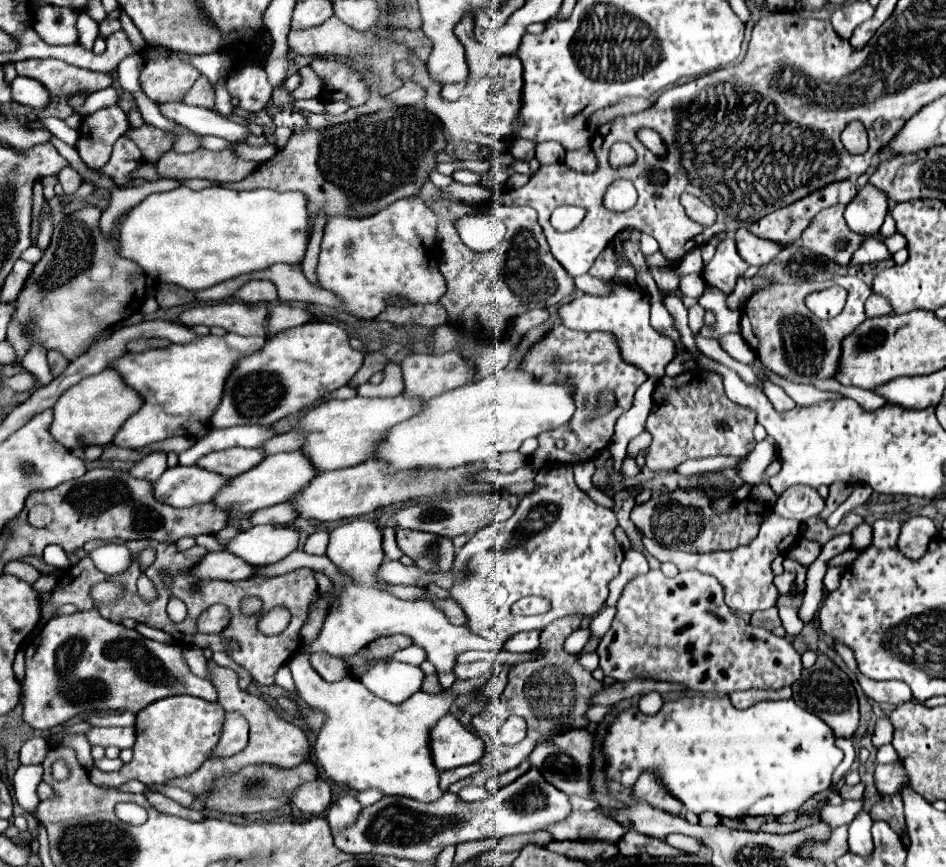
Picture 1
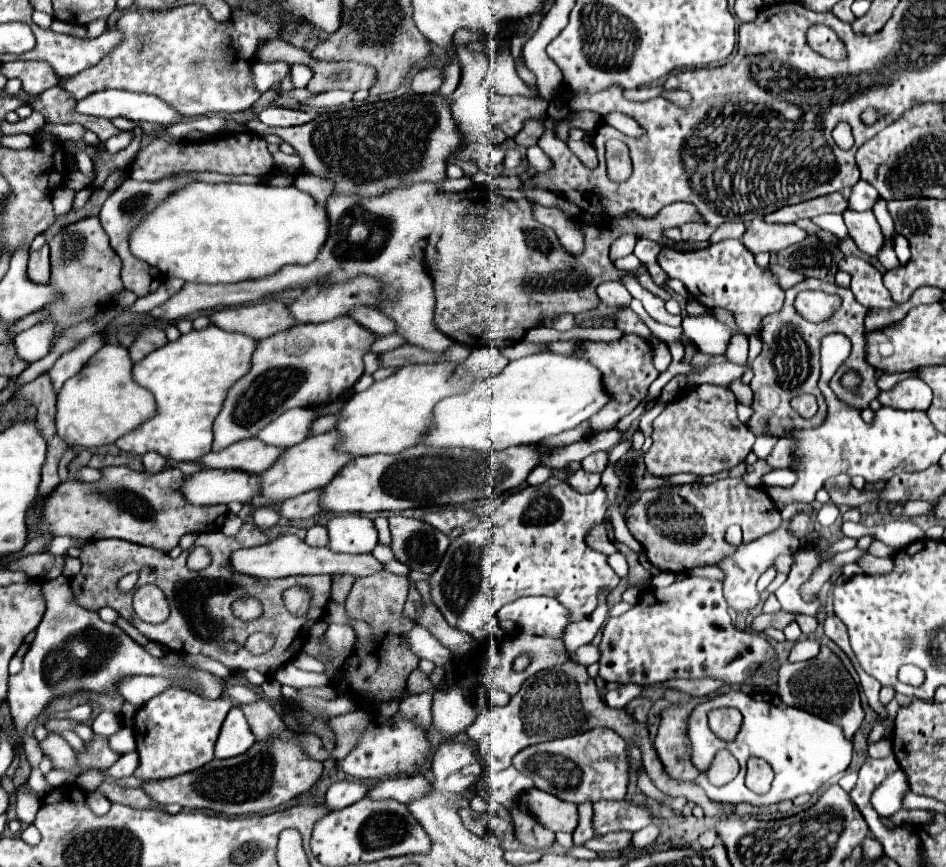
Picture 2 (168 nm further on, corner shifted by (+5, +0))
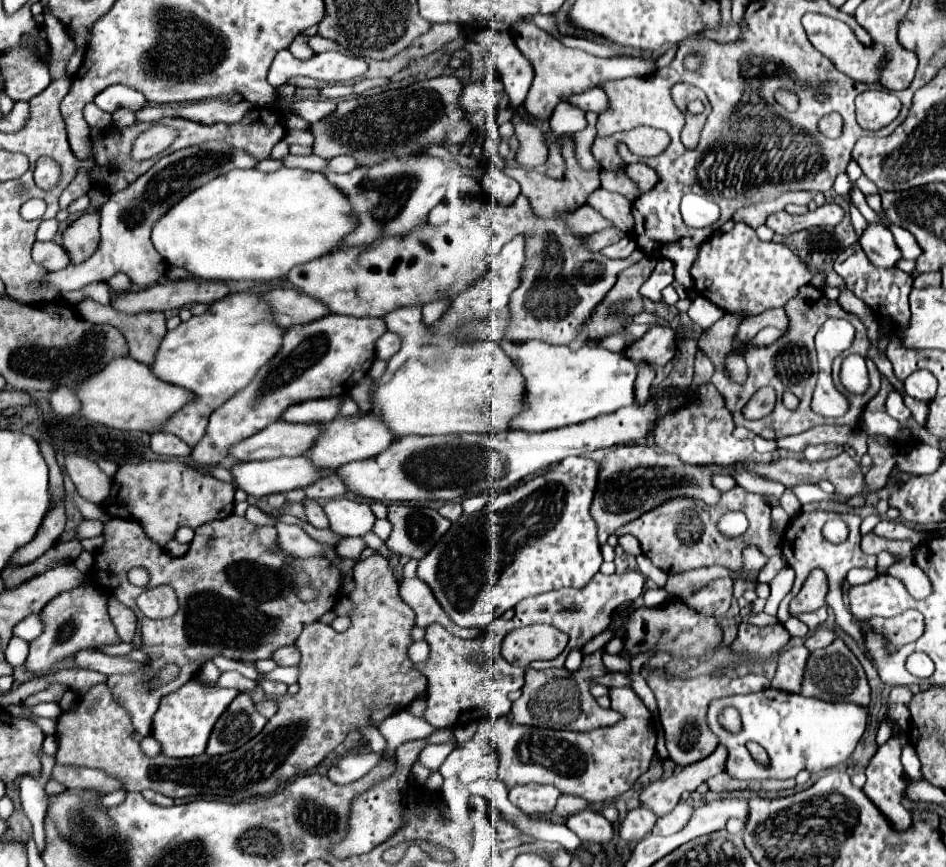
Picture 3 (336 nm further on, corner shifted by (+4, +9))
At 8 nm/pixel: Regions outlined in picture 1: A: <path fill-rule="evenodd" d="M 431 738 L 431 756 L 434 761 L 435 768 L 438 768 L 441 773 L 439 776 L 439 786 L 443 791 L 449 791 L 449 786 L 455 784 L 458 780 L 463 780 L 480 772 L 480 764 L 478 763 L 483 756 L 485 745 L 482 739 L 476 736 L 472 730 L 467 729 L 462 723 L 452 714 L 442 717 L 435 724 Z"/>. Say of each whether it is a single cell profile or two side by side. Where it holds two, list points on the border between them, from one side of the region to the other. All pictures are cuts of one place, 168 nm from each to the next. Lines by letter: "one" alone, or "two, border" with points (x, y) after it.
A: two, border (473, 764), (459, 765), (446, 769), (441, 773)

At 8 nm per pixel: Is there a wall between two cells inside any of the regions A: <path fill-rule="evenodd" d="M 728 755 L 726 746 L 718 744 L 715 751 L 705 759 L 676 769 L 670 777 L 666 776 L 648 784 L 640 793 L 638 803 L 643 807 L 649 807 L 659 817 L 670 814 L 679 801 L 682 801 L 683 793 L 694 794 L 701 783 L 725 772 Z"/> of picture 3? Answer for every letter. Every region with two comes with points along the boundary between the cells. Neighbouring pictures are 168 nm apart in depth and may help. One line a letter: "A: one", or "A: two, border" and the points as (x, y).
A: one

